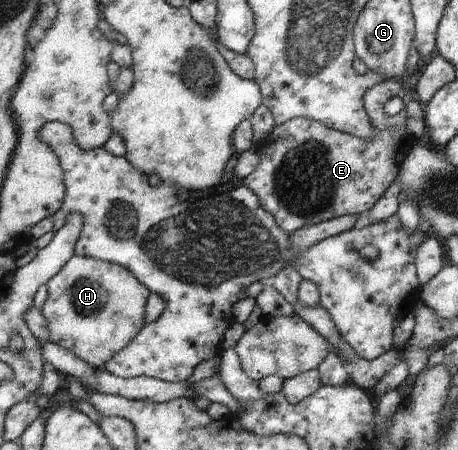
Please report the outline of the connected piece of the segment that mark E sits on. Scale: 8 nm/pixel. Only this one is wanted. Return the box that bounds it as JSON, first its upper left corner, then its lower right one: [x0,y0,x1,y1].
[244,79,417,235]

